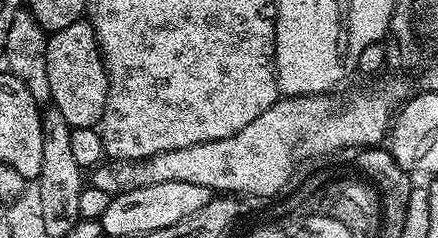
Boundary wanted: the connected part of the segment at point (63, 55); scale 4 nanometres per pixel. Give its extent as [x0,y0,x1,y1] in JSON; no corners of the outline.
[45,18,107,128]

